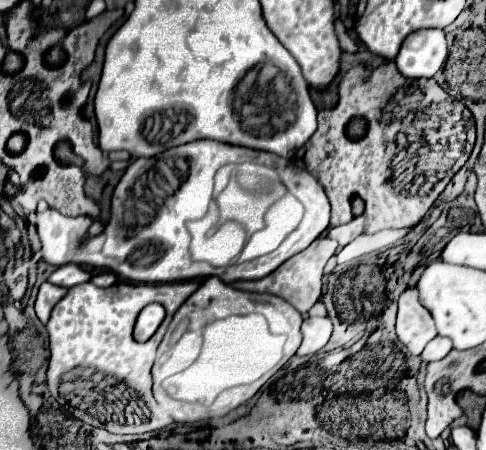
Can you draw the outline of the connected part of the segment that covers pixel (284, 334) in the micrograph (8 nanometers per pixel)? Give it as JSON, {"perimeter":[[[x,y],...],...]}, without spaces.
{"perimeter":[[[215,276],[207,278],[175,312],[165,338],[159,344],[157,360],[153,364],[154,398],[160,407],[168,409],[177,423],[194,423],[229,413],[251,399],[297,352],[303,338],[301,322],[302,315],[275,294],[243,292],[223,284]]]}

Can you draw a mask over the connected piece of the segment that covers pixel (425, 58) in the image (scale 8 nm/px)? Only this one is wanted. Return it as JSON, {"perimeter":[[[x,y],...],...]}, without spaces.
{"perimeter":[[[439,28],[419,30],[403,40],[395,64],[407,78],[433,78],[449,56],[445,34]]]}

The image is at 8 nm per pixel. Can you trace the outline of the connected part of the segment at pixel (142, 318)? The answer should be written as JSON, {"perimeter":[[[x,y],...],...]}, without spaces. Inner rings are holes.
{"perimeter":[[[153,302],[153,304],[145,306],[145,308],[141,310],[139,318],[137,318],[133,338],[135,338],[137,342],[147,342],[147,340],[155,334],[155,330],[157,330],[159,324],[163,322],[163,318],[165,318],[165,308],[163,308],[161,304]]]}

